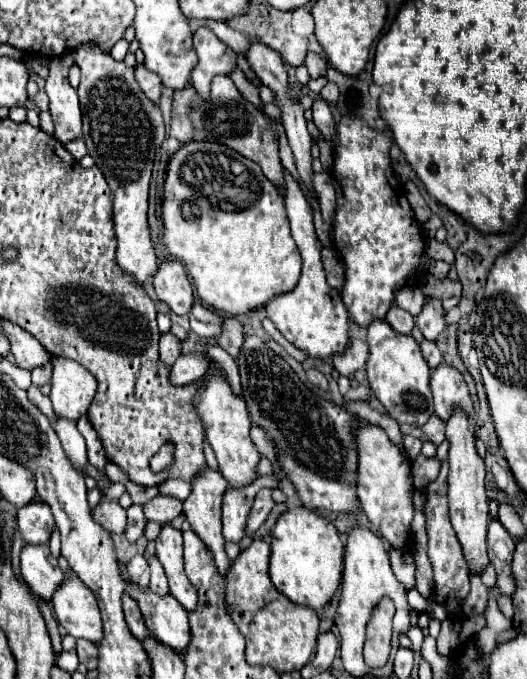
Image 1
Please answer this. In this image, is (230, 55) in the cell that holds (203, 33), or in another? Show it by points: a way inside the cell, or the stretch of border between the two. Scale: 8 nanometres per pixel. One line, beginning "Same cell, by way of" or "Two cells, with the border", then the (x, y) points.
Same cell, by way of (211, 62), (230, 56)

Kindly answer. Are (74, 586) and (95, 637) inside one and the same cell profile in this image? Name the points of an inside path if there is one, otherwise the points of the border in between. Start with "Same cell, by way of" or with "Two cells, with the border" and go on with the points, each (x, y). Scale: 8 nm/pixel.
Same cell, by way of (88, 630)

